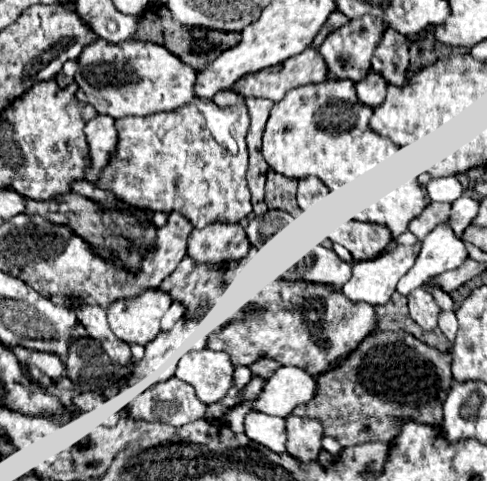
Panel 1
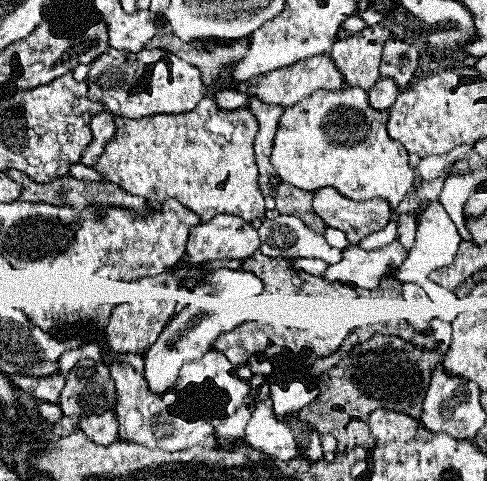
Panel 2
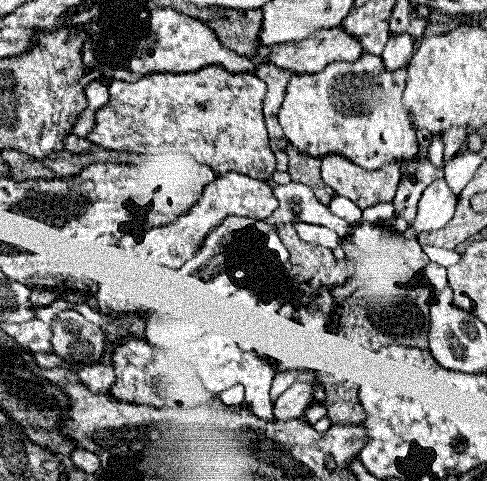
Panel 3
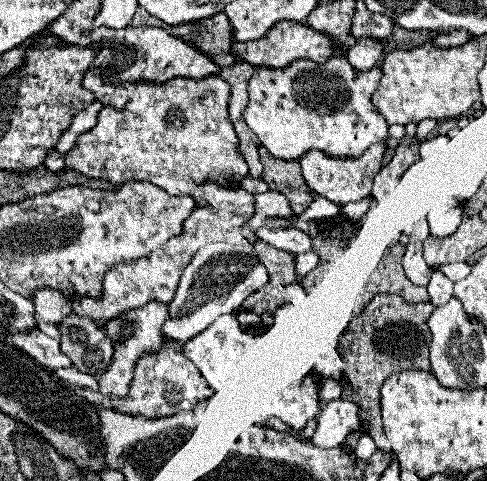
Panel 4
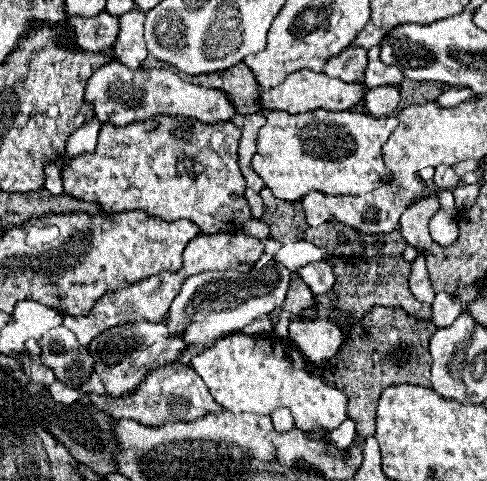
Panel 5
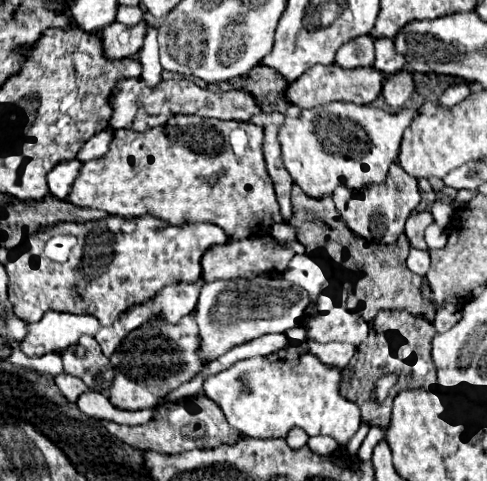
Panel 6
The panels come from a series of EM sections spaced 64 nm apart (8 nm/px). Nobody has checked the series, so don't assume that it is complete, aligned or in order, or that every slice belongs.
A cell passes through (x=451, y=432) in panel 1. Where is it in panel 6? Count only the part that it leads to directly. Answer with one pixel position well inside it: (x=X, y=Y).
(x=472, y=359)

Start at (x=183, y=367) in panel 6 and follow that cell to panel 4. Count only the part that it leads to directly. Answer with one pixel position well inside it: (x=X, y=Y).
(x=135, y=334)

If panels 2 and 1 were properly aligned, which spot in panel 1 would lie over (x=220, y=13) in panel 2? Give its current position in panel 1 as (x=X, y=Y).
(x=216, y=8)

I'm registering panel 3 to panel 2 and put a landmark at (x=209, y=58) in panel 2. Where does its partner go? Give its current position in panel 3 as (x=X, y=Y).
(x=218, y=21)

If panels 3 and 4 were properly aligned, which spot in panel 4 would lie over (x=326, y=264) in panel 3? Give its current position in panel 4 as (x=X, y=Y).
(x=295, y=267)

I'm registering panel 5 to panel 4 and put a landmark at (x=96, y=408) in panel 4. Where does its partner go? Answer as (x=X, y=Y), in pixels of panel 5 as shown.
(x=97, y=409)

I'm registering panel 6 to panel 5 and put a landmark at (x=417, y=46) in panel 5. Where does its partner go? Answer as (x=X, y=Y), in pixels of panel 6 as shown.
(x=426, y=39)

